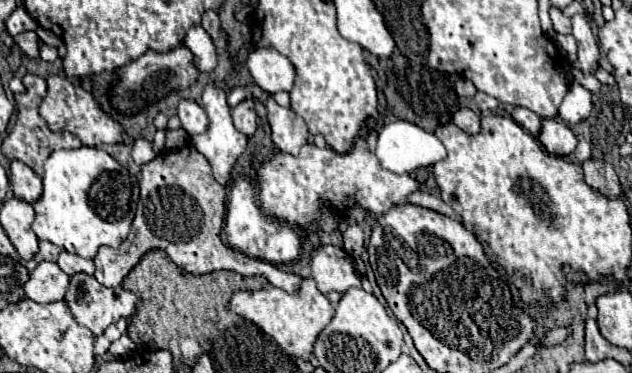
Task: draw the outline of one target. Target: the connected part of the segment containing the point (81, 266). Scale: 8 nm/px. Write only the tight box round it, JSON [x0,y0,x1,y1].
[58,252,94,276]

